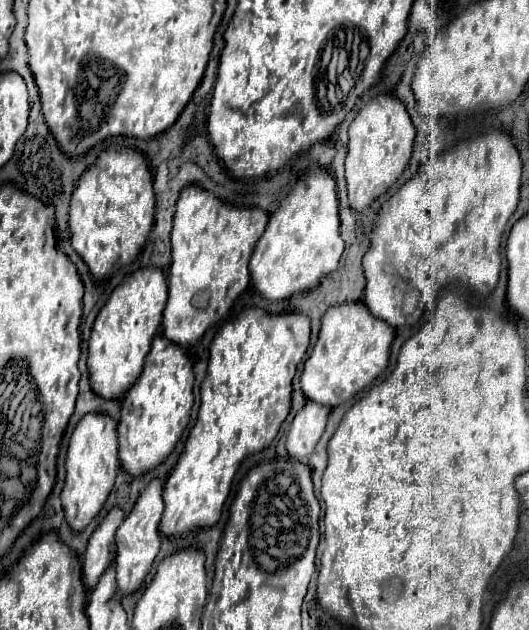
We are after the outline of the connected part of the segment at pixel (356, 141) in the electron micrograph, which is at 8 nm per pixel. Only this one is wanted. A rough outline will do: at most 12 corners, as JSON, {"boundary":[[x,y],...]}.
{"boundary":[[380,94],[352,120],[348,200],[364,210],[404,172],[406,104]]}

